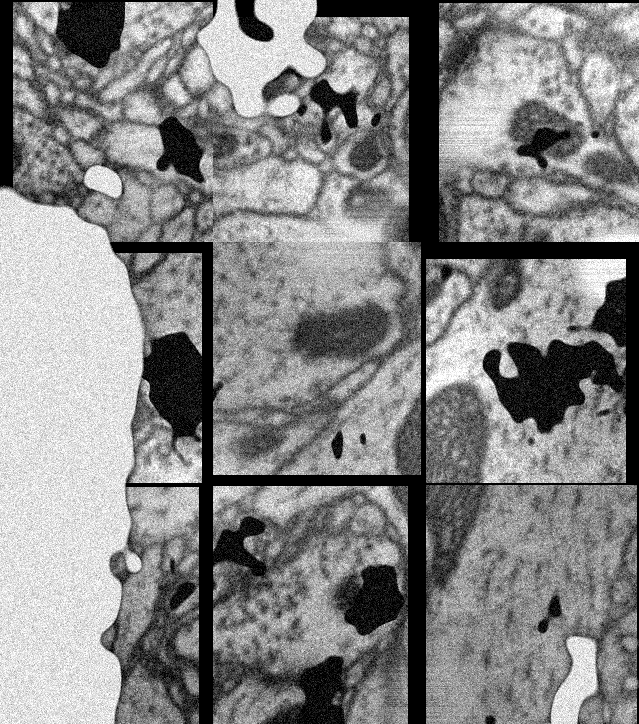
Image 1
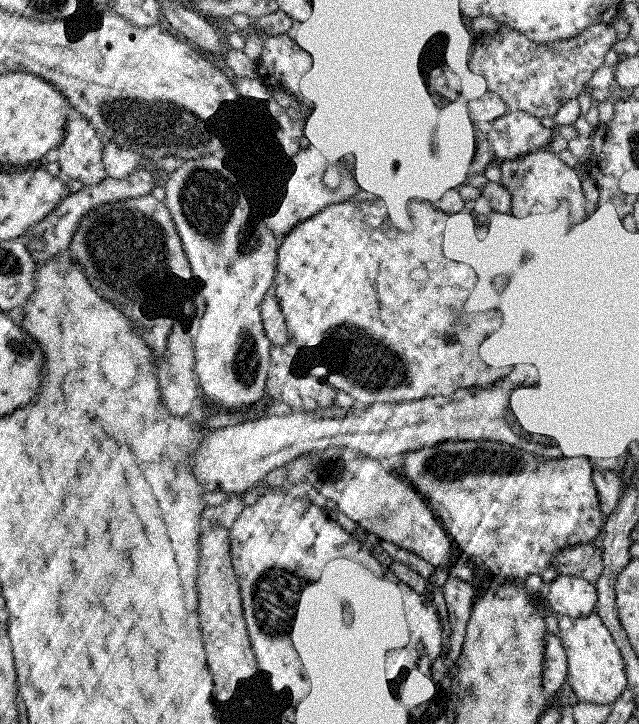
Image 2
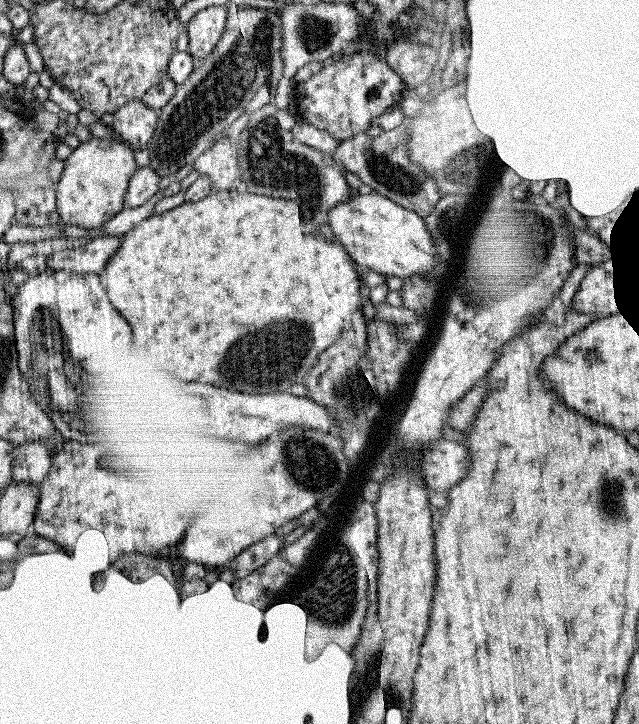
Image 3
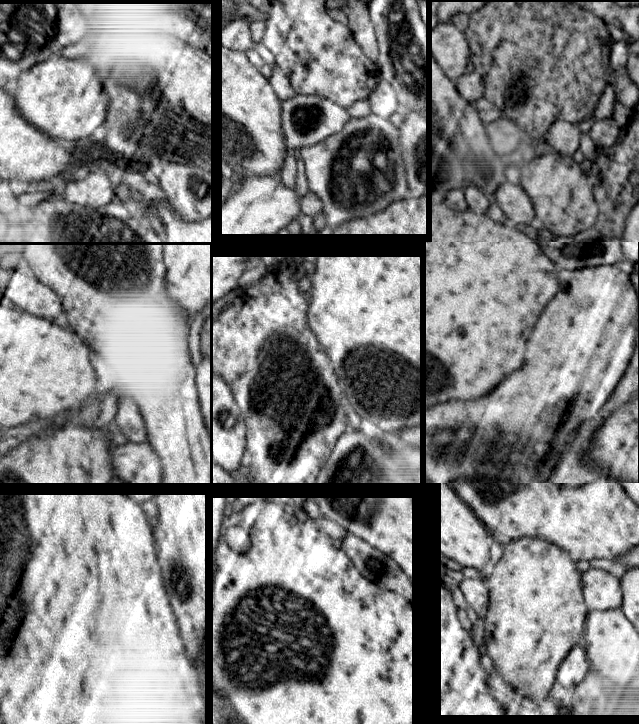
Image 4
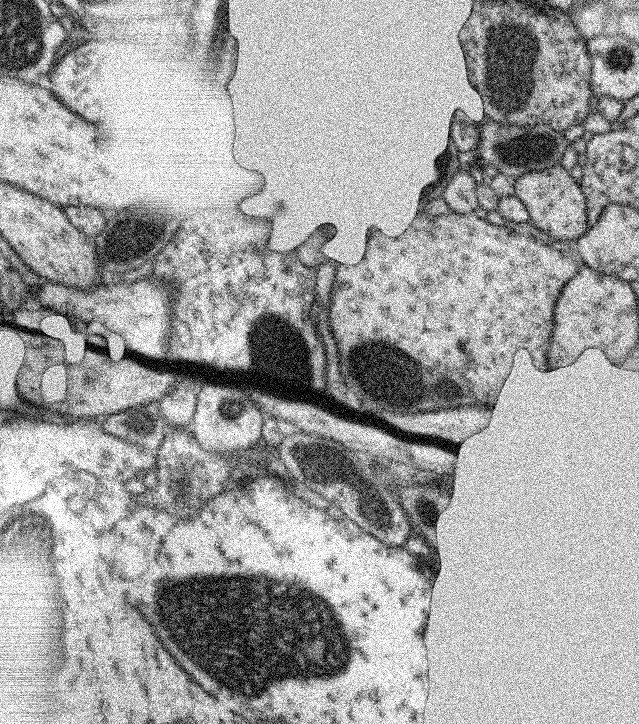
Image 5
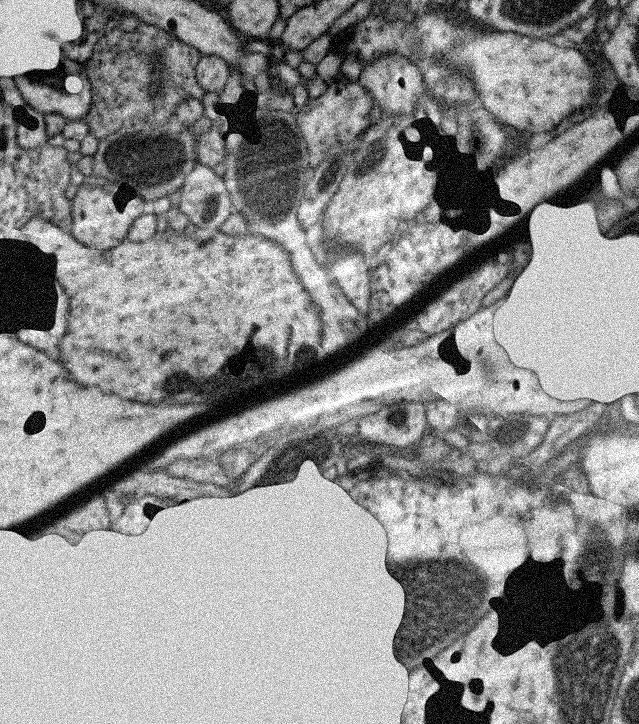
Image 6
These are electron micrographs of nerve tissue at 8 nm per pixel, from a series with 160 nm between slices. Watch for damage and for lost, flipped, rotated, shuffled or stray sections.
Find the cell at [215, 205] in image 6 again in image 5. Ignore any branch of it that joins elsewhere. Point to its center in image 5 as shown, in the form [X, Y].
[459, 195]

